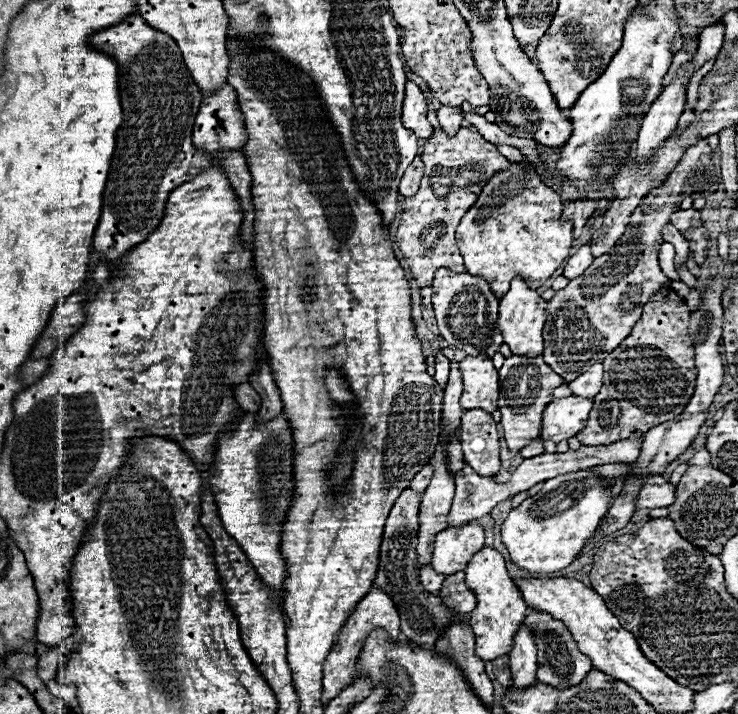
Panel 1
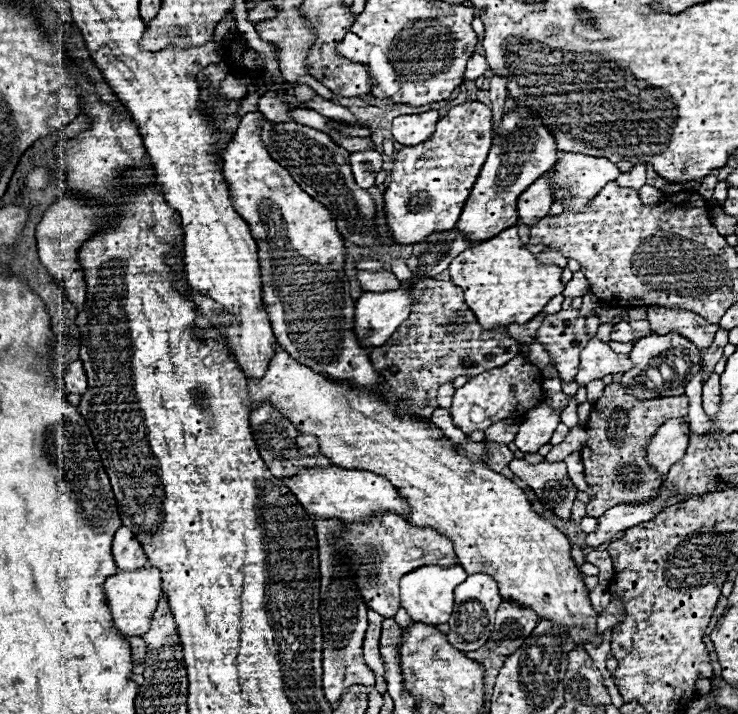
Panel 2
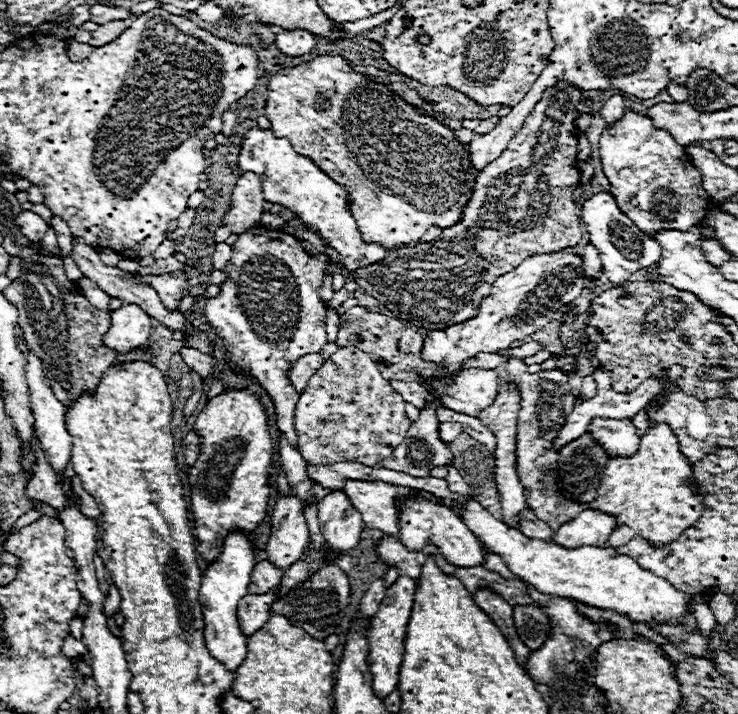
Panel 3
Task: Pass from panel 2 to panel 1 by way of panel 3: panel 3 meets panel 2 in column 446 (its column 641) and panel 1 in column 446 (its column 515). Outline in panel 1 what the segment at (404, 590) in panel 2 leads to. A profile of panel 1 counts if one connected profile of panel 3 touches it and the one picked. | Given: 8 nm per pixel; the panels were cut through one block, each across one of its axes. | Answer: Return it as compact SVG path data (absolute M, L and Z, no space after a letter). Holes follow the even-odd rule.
M468 522L458 528L446 528L436 534L432 566L440 574L462 572L470 558L484 548L484 528L476 522Z

